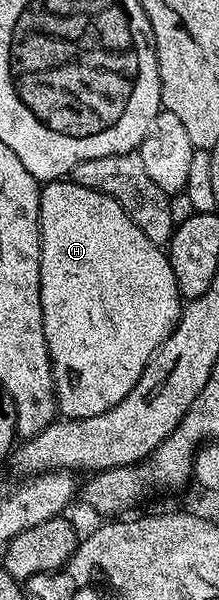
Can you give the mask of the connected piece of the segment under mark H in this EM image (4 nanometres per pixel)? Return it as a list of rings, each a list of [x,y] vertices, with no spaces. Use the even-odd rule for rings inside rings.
[[[71,179],[47,182],[40,190],[40,298],[42,299],[42,327],[48,344],[48,354],[52,364],[52,378],[56,388],[56,407],[65,418],[79,419],[98,415],[102,411],[110,411],[126,395],[130,395],[130,387],[138,383],[148,360],[155,355],[156,349],[172,334],[174,327],[180,322],[182,298],[178,291],[178,283],[174,279],[174,271],[168,262],[168,254],[161,246],[150,243],[140,228],[126,215],[124,208],[113,197],[102,195],[98,191],[90,191],[76,184]]]

